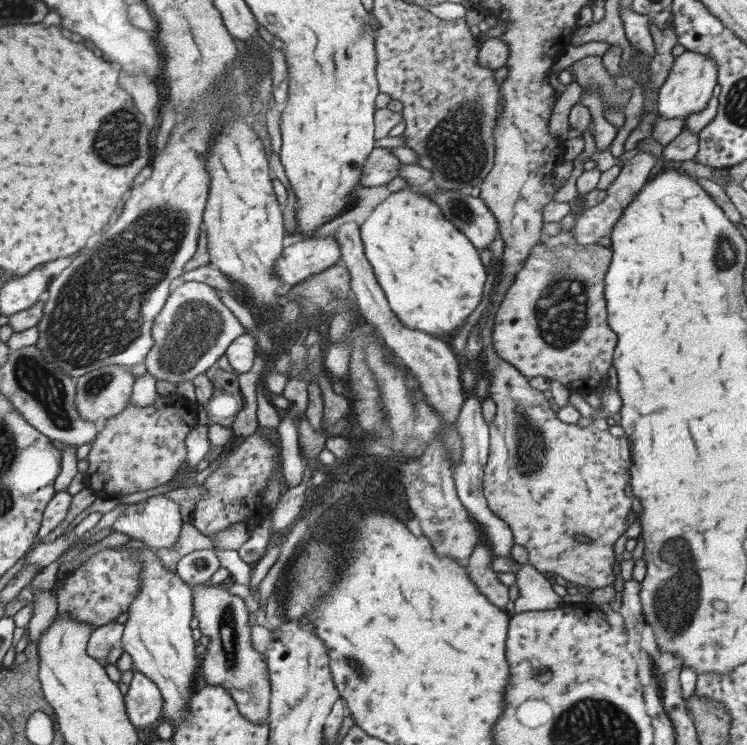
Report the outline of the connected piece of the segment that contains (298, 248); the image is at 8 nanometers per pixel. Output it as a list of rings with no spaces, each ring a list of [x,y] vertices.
[[[334,236],[305,240],[282,249],[276,263],[276,277],[286,286],[295,285],[312,274],[324,272],[338,260],[342,257]]]

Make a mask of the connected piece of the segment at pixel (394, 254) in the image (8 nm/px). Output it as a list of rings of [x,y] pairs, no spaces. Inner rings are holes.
[[[408,184],[407,187],[390,193],[389,198],[380,202],[380,204],[372,210],[372,213],[366,218],[364,224],[360,226],[359,232],[366,259],[370,266],[372,266],[376,281],[378,281],[378,284],[382,287],[392,312],[394,312],[406,328],[430,334],[430,336],[434,336],[434,338],[438,338],[438,336],[448,336],[448,334],[452,334],[456,328],[460,328],[460,326],[466,322],[466,318],[470,316],[470,313],[480,304],[480,300],[482,300],[482,296],[484,296],[484,282],[486,282],[488,274],[486,273],[484,264],[482,264],[478,249],[471,244],[471,241],[468,240],[462,232],[458,231],[458,228],[456,228],[454,224],[451,224],[449,220],[443,216],[442,212],[440,212],[440,208],[434,204],[434,201],[430,200],[428,196],[424,196],[424,194],[418,192],[417,187]]]

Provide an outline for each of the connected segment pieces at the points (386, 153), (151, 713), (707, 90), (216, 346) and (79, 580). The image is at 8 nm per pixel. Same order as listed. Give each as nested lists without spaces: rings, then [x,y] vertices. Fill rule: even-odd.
[[[375,148],[363,164],[359,184],[364,188],[386,185],[399,176],[400,163],[398,158],[390,152],[390,148]]]
[[[133,669],[133,680],[128,693],[124,695],[124,704],[128,720],[135,727],[150,728],[162,721],[164,699],[158,686],[148,680],[139,670]]]
[[[686,50],[674,59],[669,75],[658,89],[657,110],[664,118],[685,120],[690,114],[703,110],[712,98],[712,90],[717,84],[718,69],[712,57]]]
[[[194,281],[183,283],[168,295],[151,329],[154,348],[142,362],[158,381],[175,385],[205,374],[208,368],[217,364],[230,344],[246,332],[211,286]]]
[[[128,544],[115,545],[114,548],[103,548],[88,560],[84,560],[70,575],[59,576],[56,585],[60,588],[57,594],[58,613],[68,613],[73,619],[89,624],[93,630],[96,627],[116,622],[115,619],[128,610],[130,603],[135,599],[138,589],[141,587],[141,564],[137,558],[131,556]]]

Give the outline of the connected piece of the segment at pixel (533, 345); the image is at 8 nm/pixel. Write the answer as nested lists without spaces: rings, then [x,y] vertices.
[[[545,238],[532,248],[498,307],[492,329],[492,348],[528,379],[543,376],[550,381],[558,380],[570,391],[597,390],[607,380],[617,344],[617,336],[609,327],[604,296],[605,274],[609,270],[612,249],[597,244],[572,243],[546,247]]]

